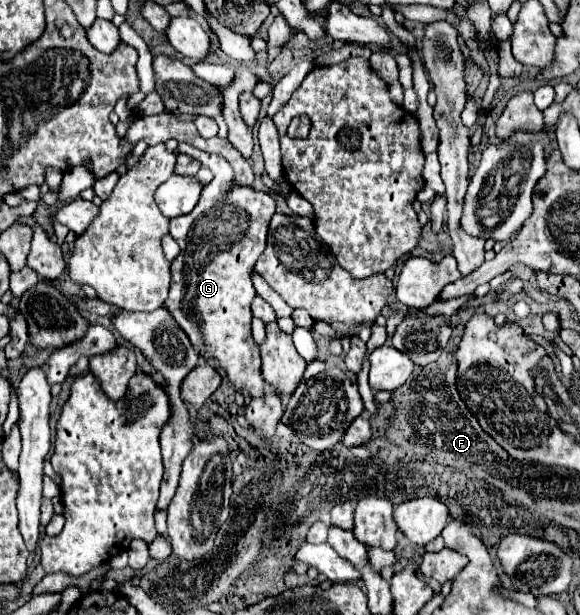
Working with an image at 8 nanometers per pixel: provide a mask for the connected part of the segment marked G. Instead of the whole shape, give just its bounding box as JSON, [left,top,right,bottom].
[164,142,276,398]

